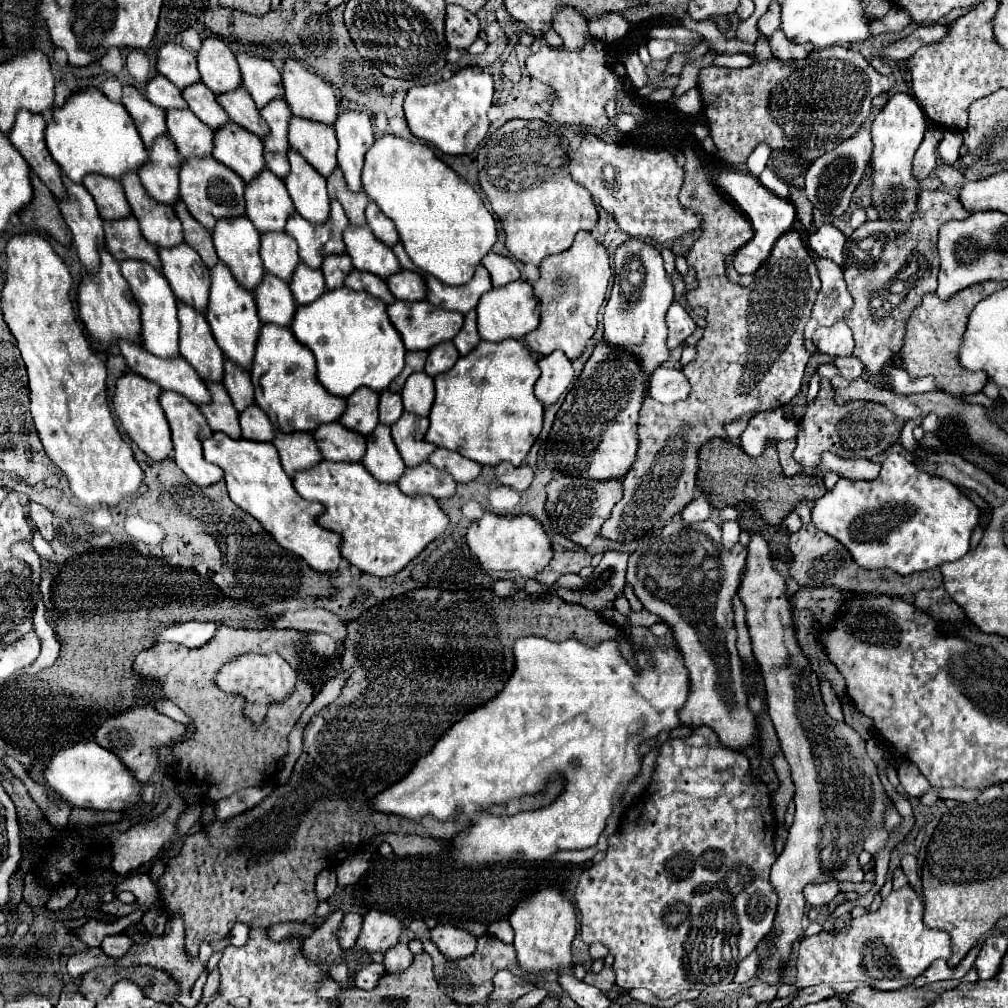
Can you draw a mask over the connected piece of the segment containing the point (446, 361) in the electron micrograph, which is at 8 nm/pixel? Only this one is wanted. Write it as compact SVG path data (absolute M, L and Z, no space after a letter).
M446 341L444 345L436 345L436 347L430 349L430 355L428 355L424 371L428 375L436 377L436 375L452 369L452 365L458 361L458 357L460 357L460 353L458 353L458 349L454 347L452 341Z

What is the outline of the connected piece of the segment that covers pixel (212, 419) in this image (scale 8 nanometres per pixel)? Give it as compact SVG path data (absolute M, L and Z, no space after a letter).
M206 381L208 391L212 395L212 401L208 405L200 405L200 411L204 413L208 425L212 431L222 431L232 439L240 439L240 423L238 423L238 413L224 389L222 383Z

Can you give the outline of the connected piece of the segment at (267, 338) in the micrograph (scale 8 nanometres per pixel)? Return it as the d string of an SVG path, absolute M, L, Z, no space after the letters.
M262 325L252 359L250 379L254 385L254 401L270 417L272 425L282 433L314 431L322 423L338 421L346 409L346 399L330 395L316 377L316 361L306 345L292 337L290 329L278 325Z

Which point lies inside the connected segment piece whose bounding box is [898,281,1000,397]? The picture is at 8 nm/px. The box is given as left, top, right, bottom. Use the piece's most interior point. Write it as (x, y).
(933, 333)

